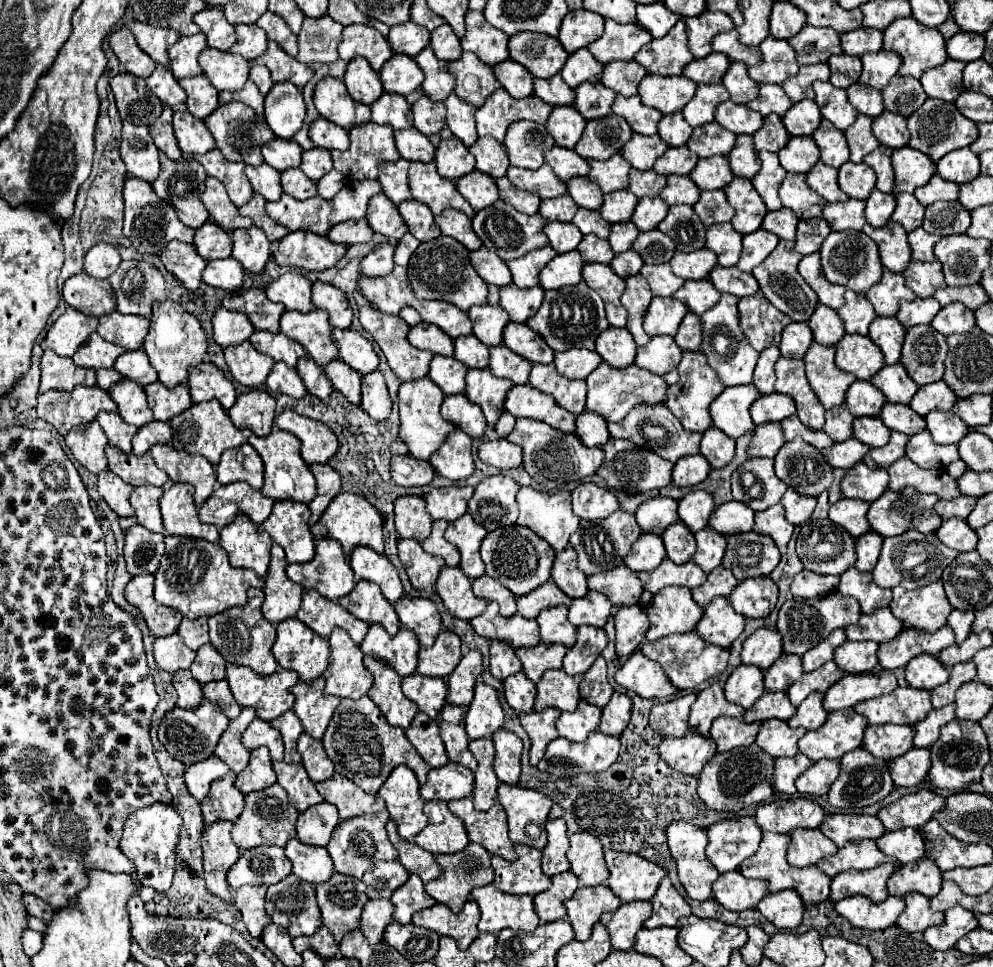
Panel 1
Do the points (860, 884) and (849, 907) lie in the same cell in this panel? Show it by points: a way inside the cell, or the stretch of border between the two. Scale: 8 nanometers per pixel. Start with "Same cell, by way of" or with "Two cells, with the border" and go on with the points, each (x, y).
Two cells, with the border (833, 903), (858, 895), (865, 896), (865, 899), (871, 900), (871, 903), (881, 904), (889, 895)

